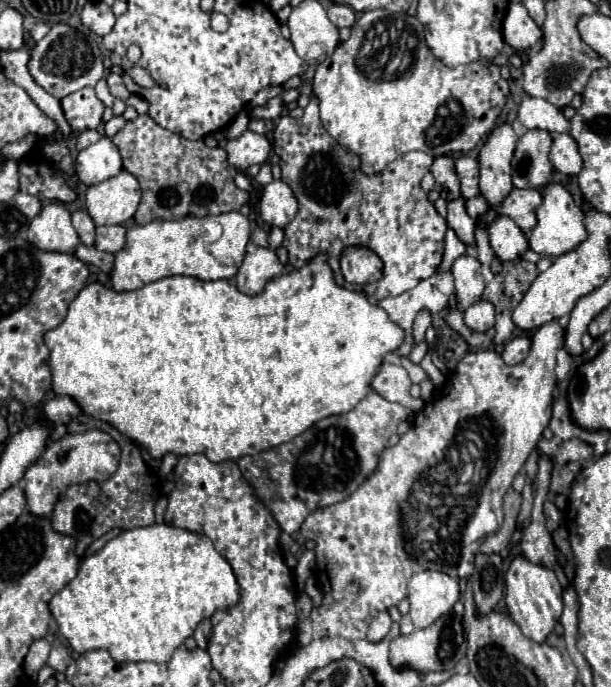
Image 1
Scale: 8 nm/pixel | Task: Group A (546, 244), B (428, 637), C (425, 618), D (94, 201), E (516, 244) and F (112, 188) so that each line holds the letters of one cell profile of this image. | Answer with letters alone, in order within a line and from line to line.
A
B
C
D F
E

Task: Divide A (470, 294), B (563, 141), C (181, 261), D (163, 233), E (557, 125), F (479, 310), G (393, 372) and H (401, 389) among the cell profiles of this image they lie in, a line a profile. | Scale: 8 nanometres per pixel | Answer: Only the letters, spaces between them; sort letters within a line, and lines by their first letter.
A
B
C D
E
F
G H

